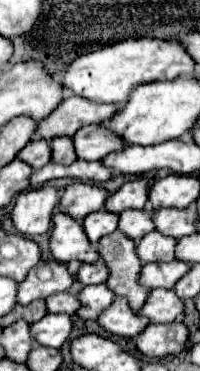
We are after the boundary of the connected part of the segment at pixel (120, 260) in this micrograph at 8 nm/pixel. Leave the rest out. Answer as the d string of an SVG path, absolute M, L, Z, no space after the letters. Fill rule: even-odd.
M116 230L100 240L98 252L110 268L110 278L106 286L114 294L126 296L134 310L140 310L140 306L144 306L148 298L148 290L140 286L142 260L136 254L136 242Z

